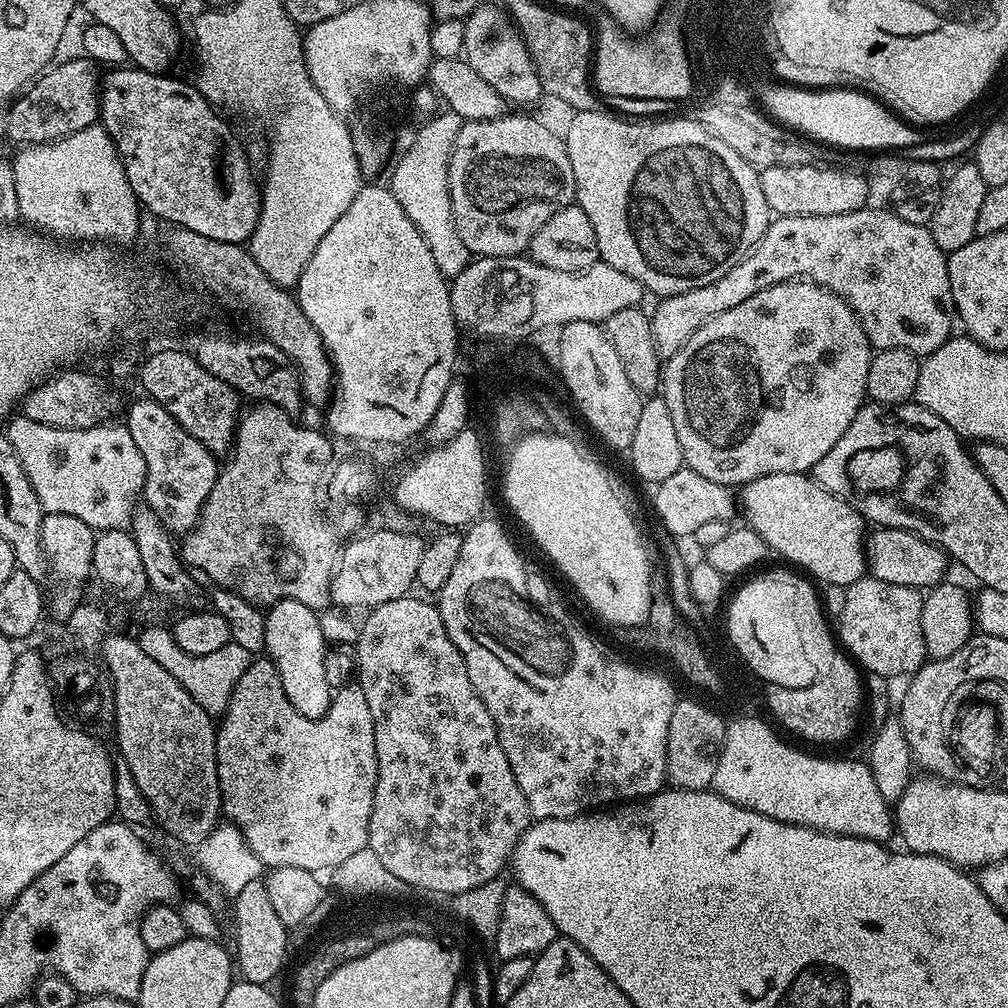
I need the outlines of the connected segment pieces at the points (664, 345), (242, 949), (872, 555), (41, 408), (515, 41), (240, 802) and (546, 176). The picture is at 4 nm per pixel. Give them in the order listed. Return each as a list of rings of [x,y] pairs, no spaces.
[[[865,206],[863,208],[859,208],[858,210],[854,210],[853,212],[847,212],[846,214],[830,214],[829,216],[776,216],[775,219],[771,221],[768,225],[768,229],[762,234],[762,238],[752,247],[752,251],[748,253],[746,258],[742,258],[742,262],[738,262],[738,266],[732,267],[730,270],[726,270],[726,274],[722,274],[722,278],[718,278],[718,282],[710,282],[710,286],[698,286],[698,290],[686,290],[682,294],[674,294],[673,296],[663,297],[659,301],[660,304],[656,309],[650,312],[650,319],[652,325],[653,332],[653,344],[656,347],[657,354],[661,358],[667,358],[669,356],[673,356],[674,354],[678,354],[678,350],[682,350],[682,346],[686,346],[686,342],[688,339],[698,331],[699,328],[702,327],[704,323],[710,318],[714,318],[718,314],[722,314],[726,310],[734,310],[734,306],[740,305],[742,302],[746,302],[746,298],[754,298],[754,294],[758,294],[762,290],[766,290],[770,286],[774,286],[775,284],[784,284],[787,280],[799,280],[801,278],[820,285],[821,288],[829,288],[830,291],[836,293],[836,295],[841,296],[845,302],[852,308],[852,313],[857,316],[860,320],[860,325],[864,327],[865,334],[868,335],[868,342],[872,345],[873,349],[879,350],[882,348],[901,348],[902,350],[910,350],[911,352],[916,353],[917,356],[923,358],[931,354],[934,350],[938,350],[940,347],[950,339],[953,335],[954,329],[952,329],[952,320],[954,324],[954,317],[956,316],[956,303],[954,302],[954,294],[952,293],[952,287],[950,286],[950,274],[948,273],[948,257],[940,249],[938,246],[938,242],[934,242],[934,238],[932,237],[931,227],[928,226],[914,226],[911,222],[905,222],[903,218],[898,218],[896,216],[895,211],[889,210],[888,212],[884,208],[872,208],[873,206]]]
[[[257,879],[246,884],[242,890],[234,897],[232,912],[236,915],[236,952],[234,948],[234,960],[238,965],[245,981],[250,984],[271,985],[271,980],[284,968],[284,959],[288,956],[288,940],[290,944],[289,929],[284,927],[282,918],[278,918],[278,913],[274,910],[274,905],[270,902],[270,894],[266,894],[266,886],[263,879]]]
[[[877,527],[869,531],[864,545],[867,571],[882,582],[894,582],[894,586],[910,586],[931,590],[945,579],[944,571],[950,565],[950,557],[944,549],[907,532],[905,528]]]
[[[76,370],[57,371],[31,388],[22,401],[22,415],[55,428],[93,428],[109,423],[120,408],[119,394],[111,392],[106,381],[88,372],[72,371]]]
[[[480,3],[464,20],[466,42],[464,43],[463,59],[474,70],[478,70],[481,78],[494,86],[498,94],[509,105],[532,104],[542,96],[538,70],[528,53],[526,42],[520,36],[520,31],[513,23],[509,13],[499,3]]]
[[[267,658],[253,659],[252,665],[238,678],[234,690],[230,694],[230,702],[216,728],[217,776],[221,790],[221,806],[225,817],[242,834],[242,838],[250,846],[250,850],[260,859],[265,869],[271,870],[282,866],[298,866],[298,870],[306,870],[313,874],[331,873],[332,869],[342,866],[346,858],[358,854],[358,850],[368,847],[368,827],[376,789],[378,774],[378,754],[374,746],[374,722],[370,718],[370,705],[366,702],[366,694],[362,694],[359,683],[352,682],[345,688],[335,689],[332,704],[322,714],[322,718],[306,718],[294,710],[290,698],[286,698],[286,690],[282,690],[282,682],[278,678],[278,670]]]
[[[505,114],[497,120],[469,120],[458,130],[458,142],[450,154],[448,189],[452,221],[473,257],[519,256],[529,251],[534,234],[558,210],[576,199],[574,170],[563,139],[532,116]]]

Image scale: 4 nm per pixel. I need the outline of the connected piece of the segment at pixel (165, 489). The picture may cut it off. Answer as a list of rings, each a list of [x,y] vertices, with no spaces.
[[[151,398],[143,399],[129,406],[128,417],[126,417],[130,438],[134,438],[134,446],[138,446],[138,450],[142,450],[146,458],[146,478],[142,489],[142,500],[147,508],[154,510],[154,514],[158,516],[169,533],[183,534],[189,532],[200,521],[200,514],[204,511],[204,503],[210,494],[214,479],[214,467],[212,468],[214,453],[206,446],[202,446],[198,438],[186,434],[186,430],[178,426],[174,414],[170,414],[166,406],[162,406]]]

